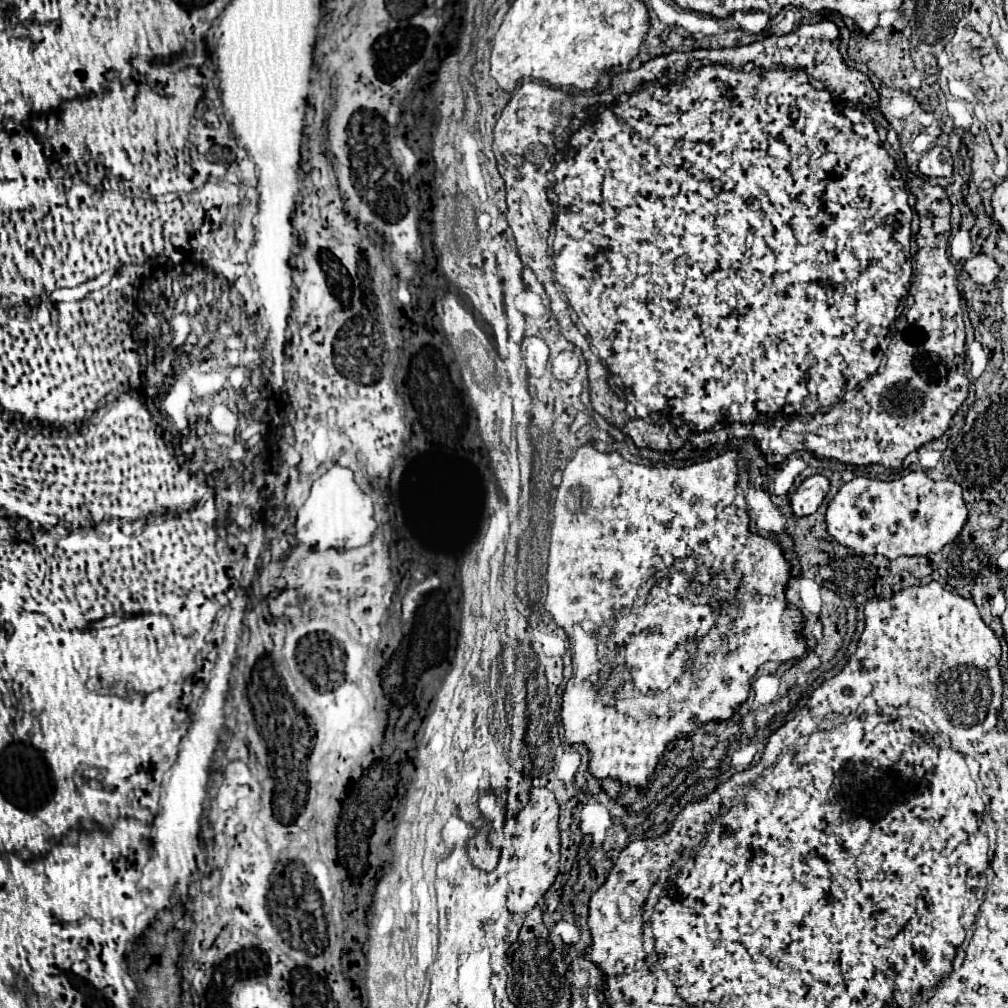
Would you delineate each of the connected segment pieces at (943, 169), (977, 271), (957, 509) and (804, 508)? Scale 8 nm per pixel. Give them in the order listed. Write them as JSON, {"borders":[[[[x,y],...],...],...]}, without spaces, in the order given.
{"borders":[[[[936,146],[932,150],[928,150],[920,162],[918,162],[918,170],[928,176],[928,178],[942,178],[942,176],[950,176],[952,174],[952,156],[948,148]]],[[[976,254],[976,256],[968,258],[966,264],[964,264],[964,270],[978,284],[990,284],[990,282],[994,282],[996,276],[998,276],[998,272],[1000,272],[1000,268],[994,262],[994,258],[990,258],[986,254]]],[[[910,472],[900,480],[880,482],[872,478],[854,478],[838,490],[826,508],[828,534],[856,554],[882,554],[890,560],[898,556],[930,556],[938,554],[946,544],[954,542],[968,522],[968,508],[962,498],[962,486],[950,480],[932,480],[924,472]]],[[[814,474],[814,476],[806,478],[788,496],[794,516],[808,516],[808,514],[816,512],[818,506],[822,504],[822,500],[824,500],[824,496],[828,494],[828,488],[830,488],[828,478],[824,478],[820,474]]]]}

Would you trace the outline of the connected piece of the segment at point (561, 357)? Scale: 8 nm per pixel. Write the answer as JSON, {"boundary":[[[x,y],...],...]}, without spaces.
{"boundary":[[[560,352],[554,360],[552,360],[552,374],[558,380],[570,380],[574,378],[576,370],[578,370],[578,356],[574,352]]]}

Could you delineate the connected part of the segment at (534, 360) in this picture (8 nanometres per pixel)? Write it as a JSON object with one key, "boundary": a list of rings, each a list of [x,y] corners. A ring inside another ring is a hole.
{"boundary":[[[528,336],[522,340],[522,358],[532,378],[540,378],[548,366],[548,346],[542,338]]]}

